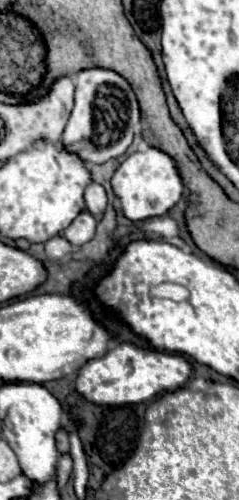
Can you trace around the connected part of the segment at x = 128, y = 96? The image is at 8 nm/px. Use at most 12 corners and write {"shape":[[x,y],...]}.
{"shape":[[115,70],[75,74],[61,146],[87,164],[125,154],[139,122]]}

